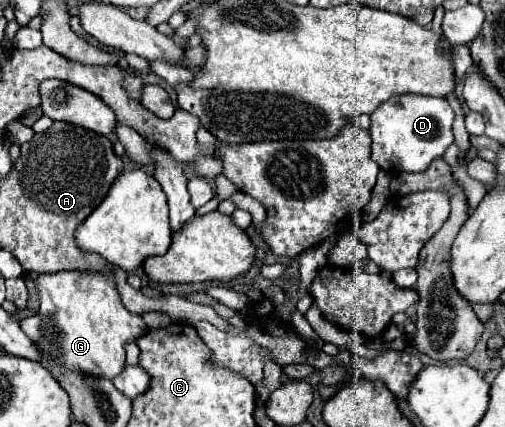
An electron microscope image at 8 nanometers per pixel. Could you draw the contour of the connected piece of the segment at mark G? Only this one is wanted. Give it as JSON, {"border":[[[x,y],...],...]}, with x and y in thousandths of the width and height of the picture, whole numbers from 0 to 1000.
{"border":[[[109,637],[69,651],[81,721],[69,740],[42,749],[46,778],[101,848],[133,852],[141,867],[224,885],[248,857],[244,806],[287,782],[279,740],[255,735],[232,684],[224,637]]]}

